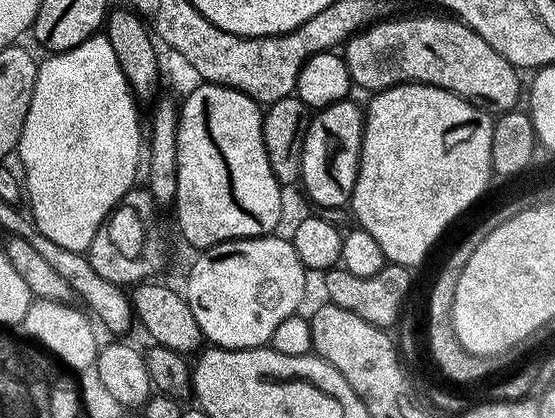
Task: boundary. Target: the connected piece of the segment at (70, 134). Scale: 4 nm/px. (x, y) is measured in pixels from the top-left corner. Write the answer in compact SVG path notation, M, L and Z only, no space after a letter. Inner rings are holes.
M97 34L82 46L53 55L39 65L33 105L22 131L18 157L23 167L26 200L32 203L30 216L37 230L51 242L66 250L87 253L100 227L137 187L136 175L142 172L140 151L143 153L146 148L146 132L140 129L140 108L136 103L138 97L107 35Z

